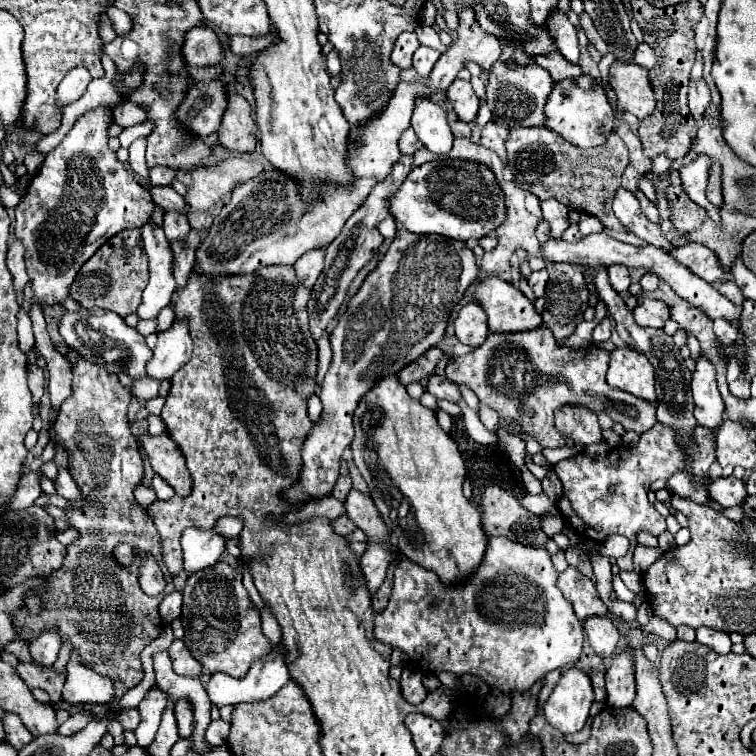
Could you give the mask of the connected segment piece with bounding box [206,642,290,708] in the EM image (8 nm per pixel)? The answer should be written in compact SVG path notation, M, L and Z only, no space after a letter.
M282 642L278 646L272 648L272 652L268 656L258 658L258 662L252 664L252 668L248 670L248 674L244 678L232 678L224 672L216 672L210 676L210 682L206 686L208 698L212 704L216 704L218 708L222 706L234 706L240 702L260 702L270 698L272 694L276 694L286 682L290 680L290 672L288 672L288 664L286 664L286 650L282 646Z

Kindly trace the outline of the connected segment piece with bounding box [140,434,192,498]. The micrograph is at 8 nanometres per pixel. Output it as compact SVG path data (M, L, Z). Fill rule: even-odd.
M144 434L140 436L140 442L150 458L150 464L156 474L160 474L178 496L188 496L192 494L192 478L186 468L184 456L178 450L178 444L168 436L152 436Z

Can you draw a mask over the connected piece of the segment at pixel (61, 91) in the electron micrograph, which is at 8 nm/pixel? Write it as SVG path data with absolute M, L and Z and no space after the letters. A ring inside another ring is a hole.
M84 68L70 70L56 90L56 106L64 108L64 106L80 100L82 94L86 92L86 86L90 84L90 80L92 80L92 76Z

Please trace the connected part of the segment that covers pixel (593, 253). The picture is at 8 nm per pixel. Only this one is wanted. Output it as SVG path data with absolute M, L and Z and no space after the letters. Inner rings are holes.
M598 232L598 234L590 234L590 236L584 236L580 242L566 242L566 240L556 240L556 238L550 238L550 242L542 244L542 254L550 260L550 262L572 262L576 266L588 266L588 268L598 268L598 266L614 266L614 264L622 264L622 266L628 266L628 268L644 268L644 270L650 270L654 274L658 274L664 282L668 282L672 286L672 290L682 296L686 302L690 302L692 306L700 308L708 318L716 320L716 318L722 318L726 322L730 322L732 326L736 326L738 330L738 338L744 340L744 332L740 330L740 306L732 304L728 298L724 298L712 284L706 284L702 278L698 278L694 272L690 272L686 266L678 264L670 254L662 252L660 248L656 246L644 246L644 248L636 248L636 246L630 246L630 244L624 244L624 242L618 242L614 238L610 238L608 234L604 232Z

